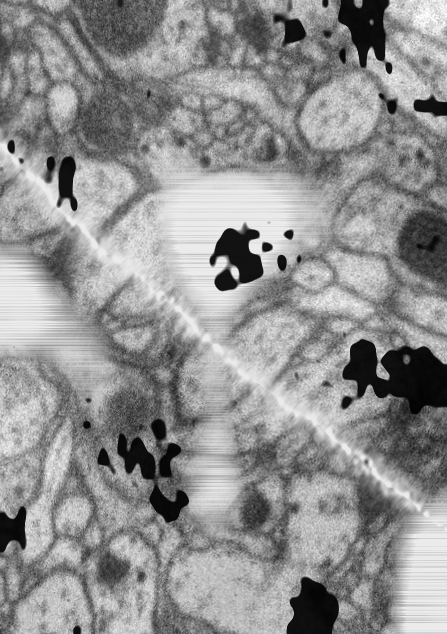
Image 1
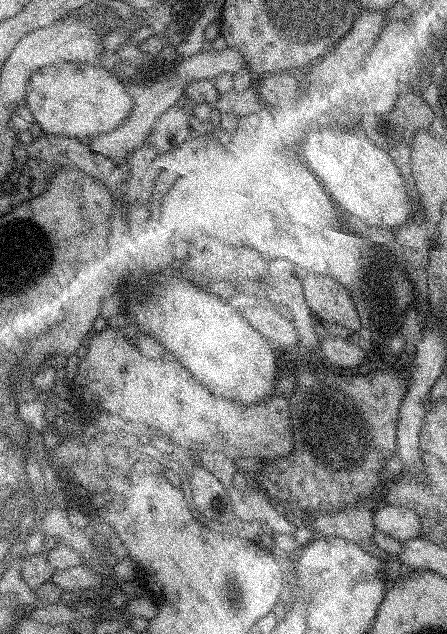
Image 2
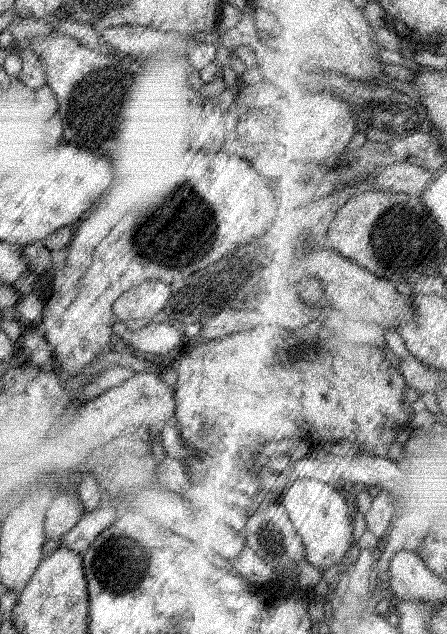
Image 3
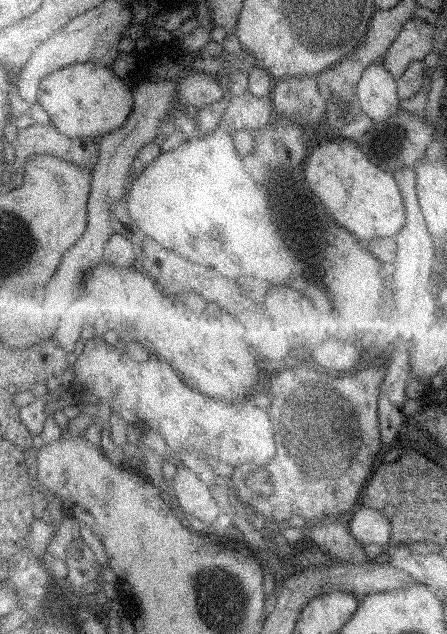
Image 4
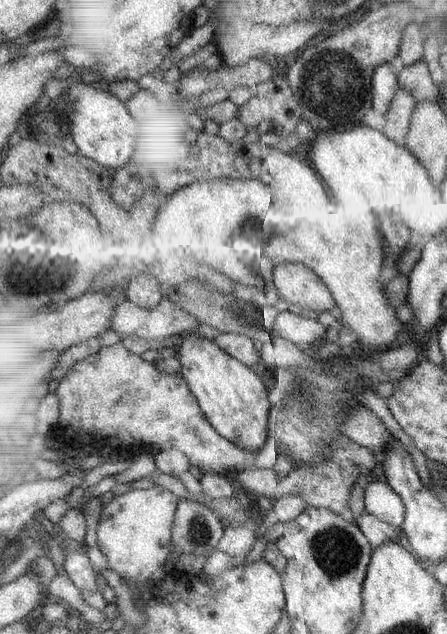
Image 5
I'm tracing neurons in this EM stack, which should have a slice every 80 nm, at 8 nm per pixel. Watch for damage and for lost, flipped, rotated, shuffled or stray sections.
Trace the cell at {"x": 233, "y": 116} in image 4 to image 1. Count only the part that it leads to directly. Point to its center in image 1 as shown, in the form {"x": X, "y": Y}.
{"x": 182, "y": 121}

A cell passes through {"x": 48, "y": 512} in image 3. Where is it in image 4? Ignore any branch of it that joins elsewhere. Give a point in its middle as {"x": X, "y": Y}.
{"x": 370, "y": 526}

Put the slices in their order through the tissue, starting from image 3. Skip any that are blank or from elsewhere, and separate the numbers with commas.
3, 5, 1, 2, 4

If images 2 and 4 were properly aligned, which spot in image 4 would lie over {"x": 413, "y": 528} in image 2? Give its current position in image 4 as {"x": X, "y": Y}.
{"x": 391, "y": 528}

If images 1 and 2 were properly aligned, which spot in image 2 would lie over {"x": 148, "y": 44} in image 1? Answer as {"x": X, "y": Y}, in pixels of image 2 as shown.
{"x": 278, "y": 23}

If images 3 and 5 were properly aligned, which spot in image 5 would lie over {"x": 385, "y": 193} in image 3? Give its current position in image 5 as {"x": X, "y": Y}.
{"x": 54, "y": 211}

